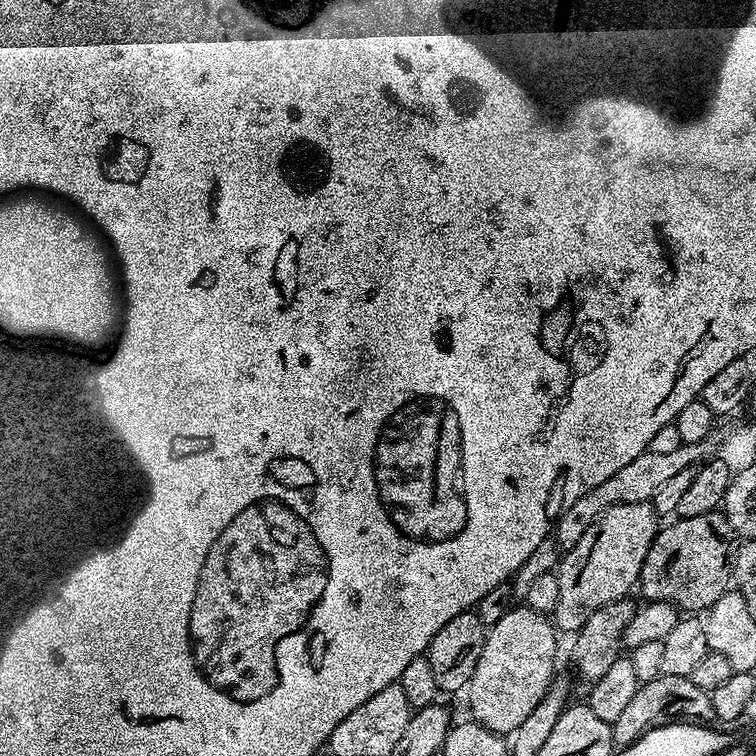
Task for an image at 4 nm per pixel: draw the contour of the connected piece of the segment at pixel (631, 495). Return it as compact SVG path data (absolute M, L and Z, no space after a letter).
M710 435L697 444L680 443L678 450L667 452L667 454L654 454L649 451L638 454L638 458L634 458L634 462L622 466L622 470L618 470L618 474L606 478L606 482L601 482L599 486L594 486L594 490L586 490L586 494L582 494L582 498L578 498L578 502L574 502L574 506L570 506L561 514L560 519L554 524L556 543L564 550L574 547L578 538L582 538L582 534L586 534L586 530L591 524L610 506L651 501L658 486L663 485L674 474L686 470L687 467L697 467L705 458L711 457L717 448L717 437Z

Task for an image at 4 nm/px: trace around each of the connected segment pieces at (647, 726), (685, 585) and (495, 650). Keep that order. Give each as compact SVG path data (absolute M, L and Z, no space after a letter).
M659 676L641 684L640 689L634 694L634 699L612 723L612 743L616 746L627 746L655 728L681 722L708 722L713 717L714 706L711 695L706 690L698 690L691 676Z
M720 510L698 514L698 518L682 516L672 521L673 524L665 523L656 533L650 554L642 562L638 592L644 595L645 601L670 602L681 613L700 614L712 608L733 583L732 558L738 537Z
M520 604L492 624L485 633L482 653L466 689L471 719L490 732L507 736L548 692L556 674L555 625L547 615Z

